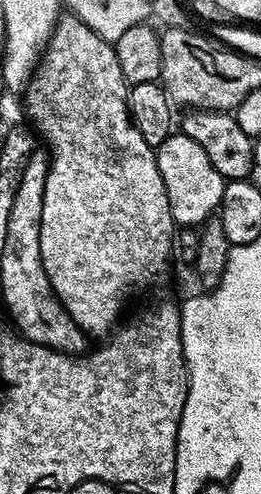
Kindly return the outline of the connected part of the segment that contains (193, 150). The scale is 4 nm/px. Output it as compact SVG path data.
M172 134L155 149L157 170L165 182L165 194L169 198L171 217L179 226L199 226L208 217L216 215L219 203L223 201L224 178L213 168L205 150L193 142L193 138Z

